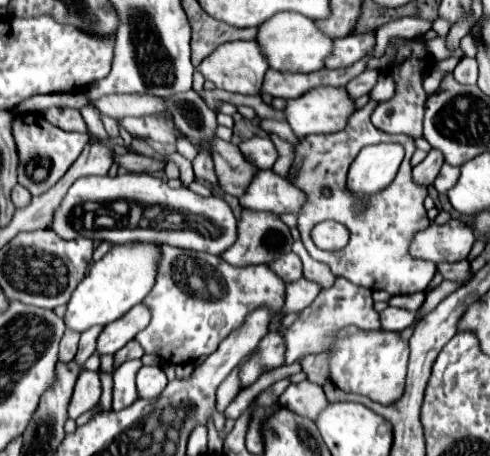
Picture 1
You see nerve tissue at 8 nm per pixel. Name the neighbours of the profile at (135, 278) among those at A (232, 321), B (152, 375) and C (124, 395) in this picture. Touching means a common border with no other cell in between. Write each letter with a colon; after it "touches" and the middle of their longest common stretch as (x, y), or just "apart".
A: touches (156, 274)
B: apart
C: apart

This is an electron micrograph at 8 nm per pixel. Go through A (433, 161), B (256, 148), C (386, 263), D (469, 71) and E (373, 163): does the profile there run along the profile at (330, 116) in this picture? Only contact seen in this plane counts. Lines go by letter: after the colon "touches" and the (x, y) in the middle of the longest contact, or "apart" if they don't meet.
A: apart
B: apart
C: touches (332, 132)
D: apart
E: apart

